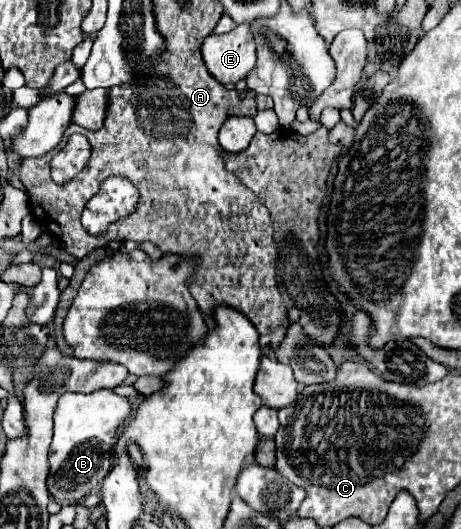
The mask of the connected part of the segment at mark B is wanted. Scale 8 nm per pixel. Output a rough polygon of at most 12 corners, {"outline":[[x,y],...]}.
{"outline":[[109,389],[63,393],[53,413],[47,491],[87,497],[111,471],[131,417]]}

